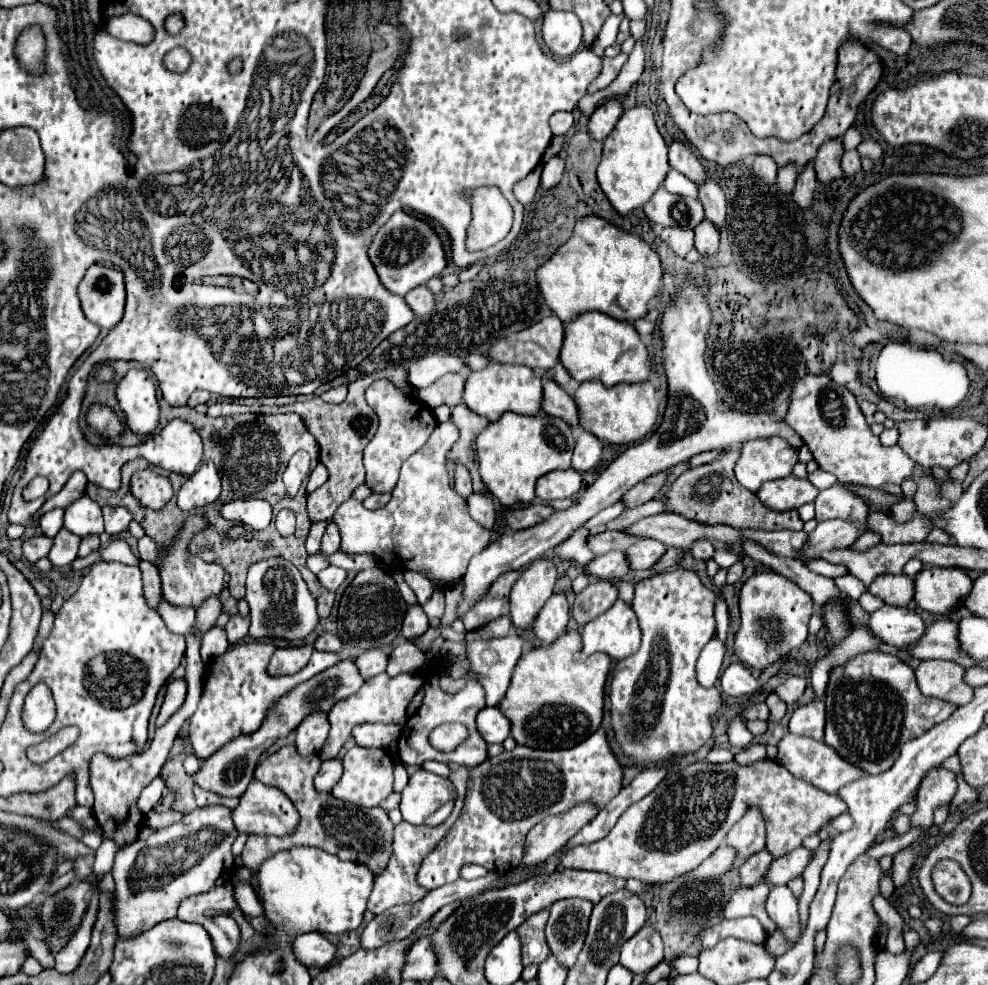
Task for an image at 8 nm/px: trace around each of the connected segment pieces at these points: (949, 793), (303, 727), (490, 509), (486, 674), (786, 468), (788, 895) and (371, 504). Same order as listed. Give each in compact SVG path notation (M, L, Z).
M934 766L928 774L924 774L918 794L916 794L916 812L910 816L912 828L928 828L932 824L934 808L946 804L954 798L958 788L956 774L944 766Z
M312 712L296 728L296 750L300 756L318 754L328 736L328 718L324 712Z
M472 494L468 496L468 506L470 506L470 516L484 528L492 530L494 522L496 522L496 514L494 514L494 506L492 500L484 494Z
M516 632L504 638L476 640L466 646L472 672L480 676L478 682L486 690L486 706L496 706L504 698L520 654L522 638Z
M760 438L756 442L744 442L742 454L736 462L736 480L756 492L762 482L778 480L792 474L798 454L784 438Z
M774 886L766 900L768 916L776 922L776 928L782 932L784 940L796 944L802 936L802 924L798 916L798 900L788 886Z
M370 494L362 504L364 504L364 508L368 508L368 510L376 510L376 508L386 506L388 500L390 500L390 494Z

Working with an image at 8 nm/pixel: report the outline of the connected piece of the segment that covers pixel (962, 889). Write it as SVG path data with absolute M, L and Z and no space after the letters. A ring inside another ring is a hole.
M942 860L932 872L936 892L950 904L964 904L970 898L970 880L952 860Z

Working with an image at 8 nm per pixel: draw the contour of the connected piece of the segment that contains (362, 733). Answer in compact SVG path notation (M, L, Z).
M362 724L352 730L352 736L356 744L360 746L372 746L372 748L388 748L388 744L395 742L402 729L395 724Z

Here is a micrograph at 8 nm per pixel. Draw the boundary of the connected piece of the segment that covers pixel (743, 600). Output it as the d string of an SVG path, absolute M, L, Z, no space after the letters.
M764 570L750 576L740 590L740 614L742 622L736 632L734 652L738 659L751 669L764 670L780 656L802 646L808 636L808 620L814 612L814 602L792 580Z

